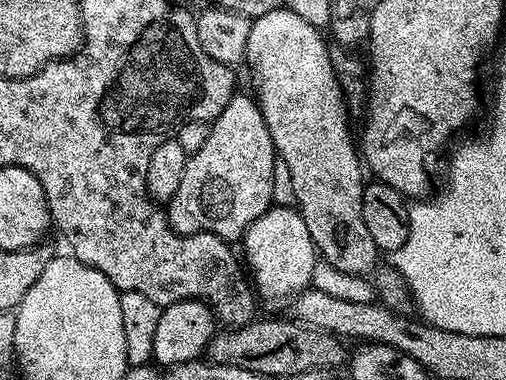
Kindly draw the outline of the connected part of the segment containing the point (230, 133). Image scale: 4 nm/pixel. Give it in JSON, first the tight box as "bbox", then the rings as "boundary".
{"bbox":[166,93,278,241],"boundary":[[[248,93],[233,95],[220,116],[211,120],[206,145],[202,145],[198,153],[188,156],[182,182],[166,205],[168,224],[180,235],[197,235],[205,231],[220,241],[239,240],[248,226],[258,221],[258,217],[262,217],[262,213],[273,206],[272,178],[276,175],[276,167],[278,169],[276,149],[271,143],[270,131],[256,99]]]}

